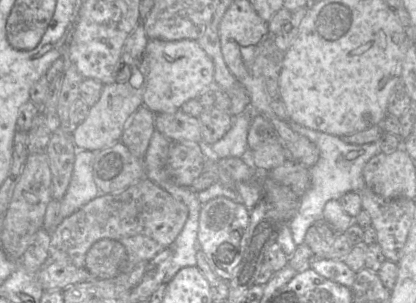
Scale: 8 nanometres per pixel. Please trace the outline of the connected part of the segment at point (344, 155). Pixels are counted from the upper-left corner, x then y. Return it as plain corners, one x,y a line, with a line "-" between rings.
288,120
288,123
294,131
313,142
319,150
318,161
309,168
310,185
301,196
298,209
288,224
293,241
298,246
304,243
308,228
317,220
323,219
323,209
327,201
331,199
338,200
343,194
349,191
361,191
366,187
362,173
364,165
373,156
382,151
378,142
352,144
344,141
339,136
302,126
292,120

